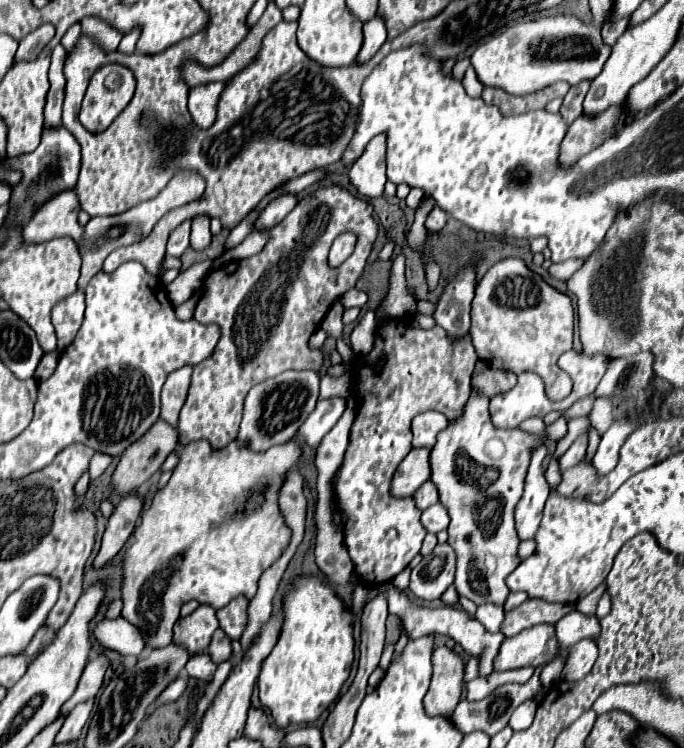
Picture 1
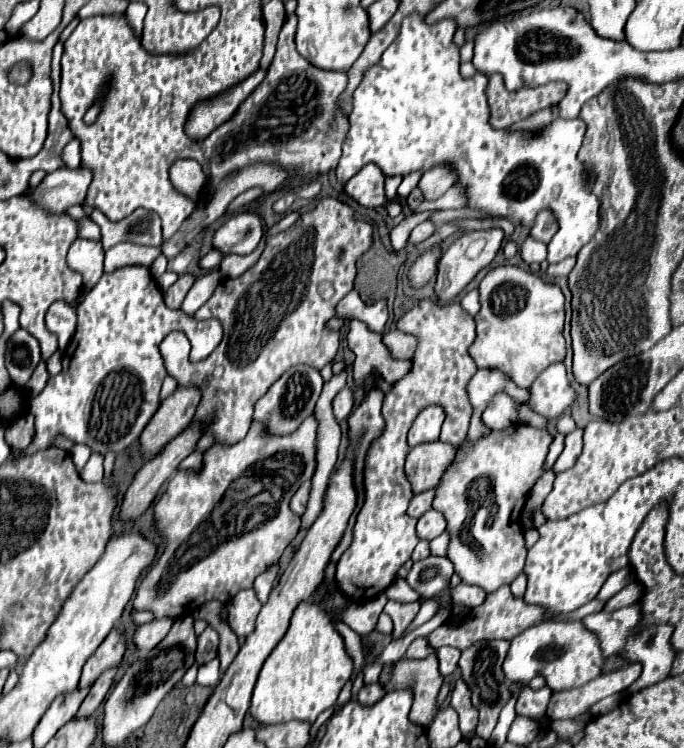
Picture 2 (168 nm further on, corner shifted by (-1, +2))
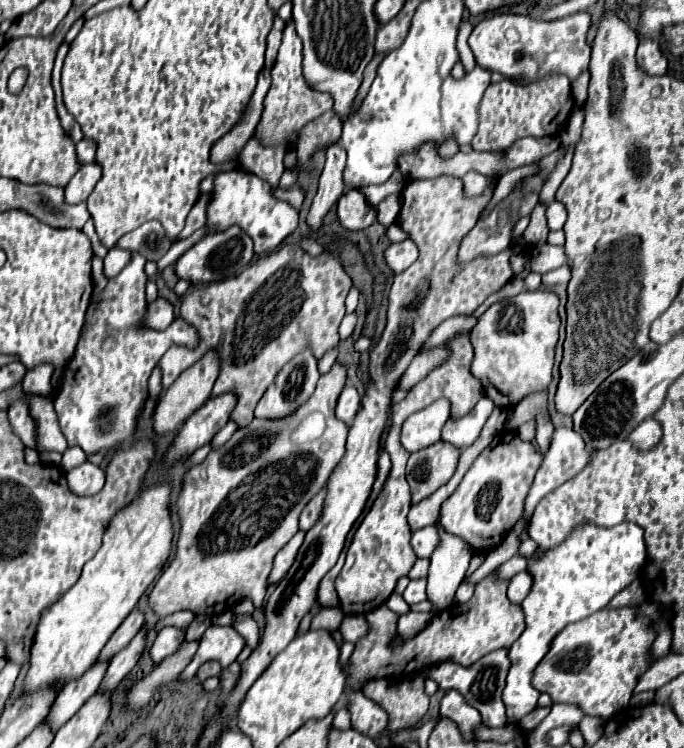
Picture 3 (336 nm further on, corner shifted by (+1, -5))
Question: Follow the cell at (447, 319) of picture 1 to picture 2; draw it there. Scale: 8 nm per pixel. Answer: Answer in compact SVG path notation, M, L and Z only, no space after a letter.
M499 227L487 229L487 231L467 231L459 239L451 243L451 247L445 251L445 255L439 261L439 271L437 271L437 283L435 283L435 295L447 303L451 301L459 291L465 289L465 285L483 269L487 267L493 257L497 255L499 247L503 243L503 231Z

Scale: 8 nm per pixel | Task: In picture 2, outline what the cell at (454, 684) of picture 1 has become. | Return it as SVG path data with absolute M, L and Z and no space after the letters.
M431 655L421 661L413 659L399 659L391 669L391 679L383 687L385 691L399 691L399 689L413 689L413 705L409 717L415 725L427 727L437 715L435 699L443 685L443 677L437 669L437 657Z

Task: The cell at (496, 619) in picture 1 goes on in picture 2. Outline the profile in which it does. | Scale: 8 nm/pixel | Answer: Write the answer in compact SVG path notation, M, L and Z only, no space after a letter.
M459 583L453 591L451 591L451 601L453 605L465 605L469 609L479 607L479 603L483 603L485 599L485 591L479 589L477 585L467 585L467 583Z

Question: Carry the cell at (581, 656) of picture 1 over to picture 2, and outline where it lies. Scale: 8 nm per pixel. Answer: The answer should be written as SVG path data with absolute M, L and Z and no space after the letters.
M543 621L511 641L511 649L503 663L505 677L511 683L529 683L533 677L543 675L551 691L575 689L603 675L605 657L599 647L599 639L589 631L583 621Z

